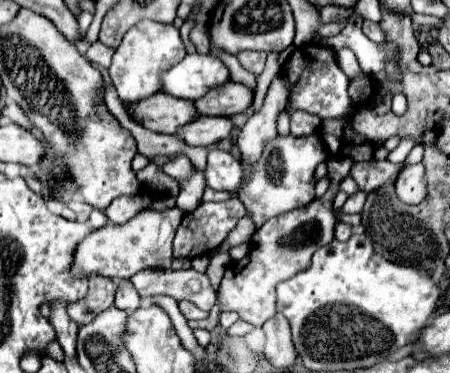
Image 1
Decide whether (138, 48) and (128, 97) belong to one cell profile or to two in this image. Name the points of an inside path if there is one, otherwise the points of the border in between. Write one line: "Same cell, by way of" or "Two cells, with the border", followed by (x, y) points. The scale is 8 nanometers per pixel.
Same cell, by way of (134, 73)

